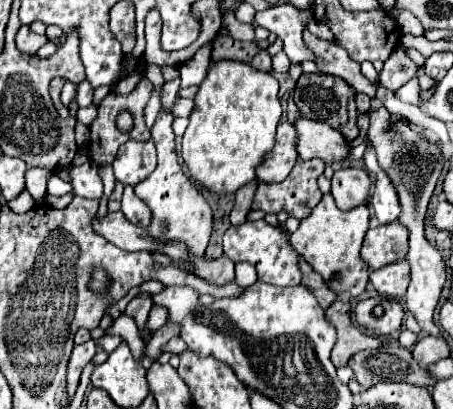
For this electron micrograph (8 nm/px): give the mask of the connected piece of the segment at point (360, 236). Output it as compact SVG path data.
M326 194L318 206L312 208L312 214L300 220L300 228L290 234L292 248L304 256L314 272L318 272L326 286L336 294L350 292L352 296L358 296L368 284L368 266L360 258L360 246L368 230L368 218L370 212L366 206L356 206L354 210L344 212L334 204L333 196Z

